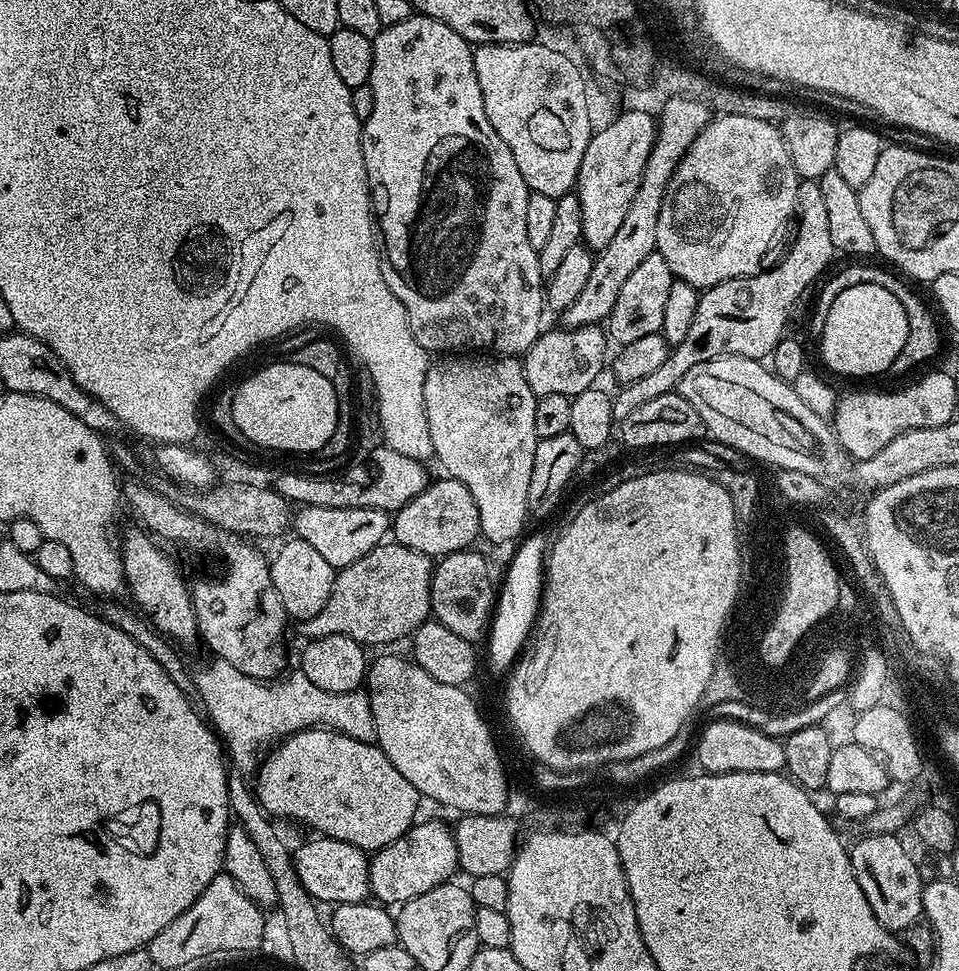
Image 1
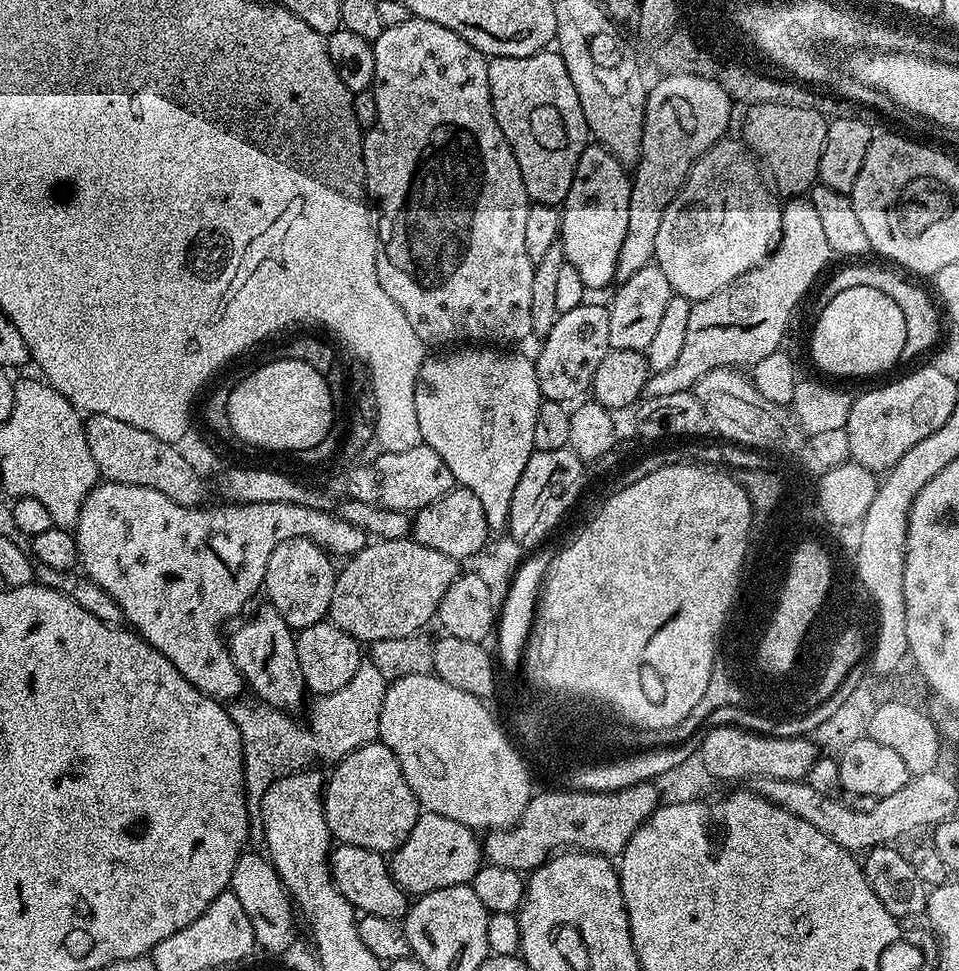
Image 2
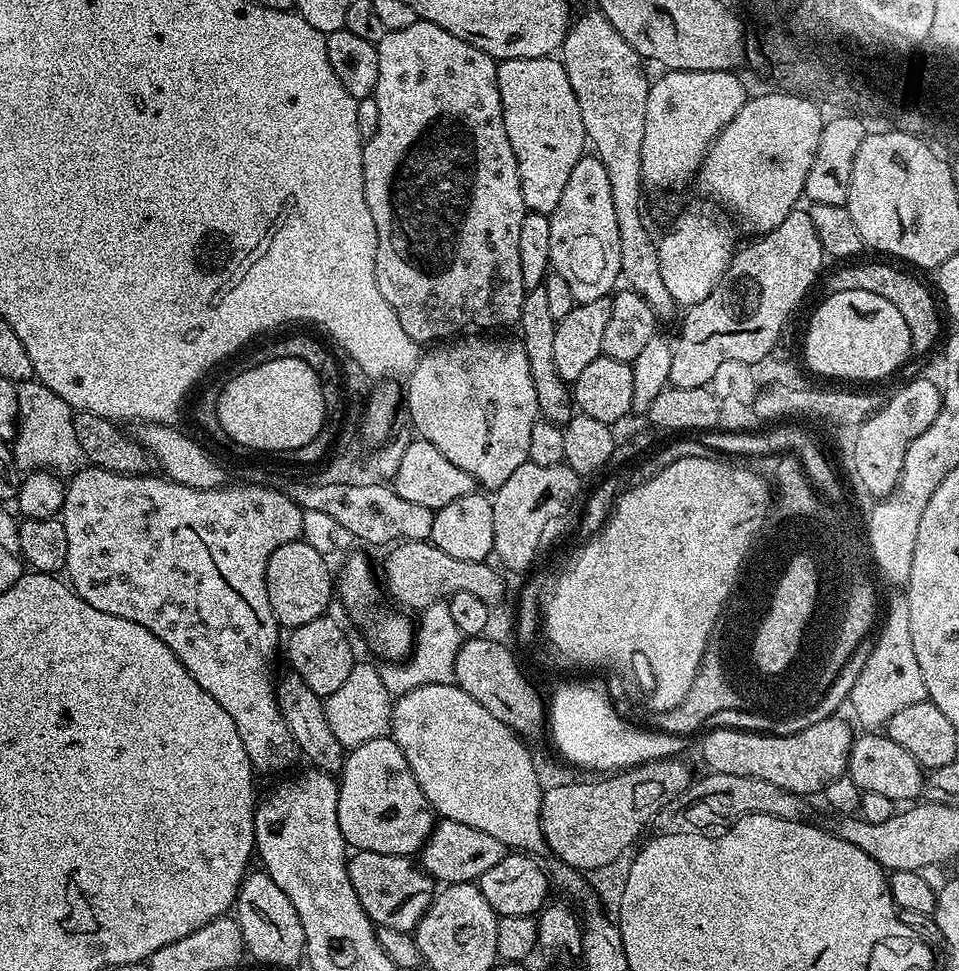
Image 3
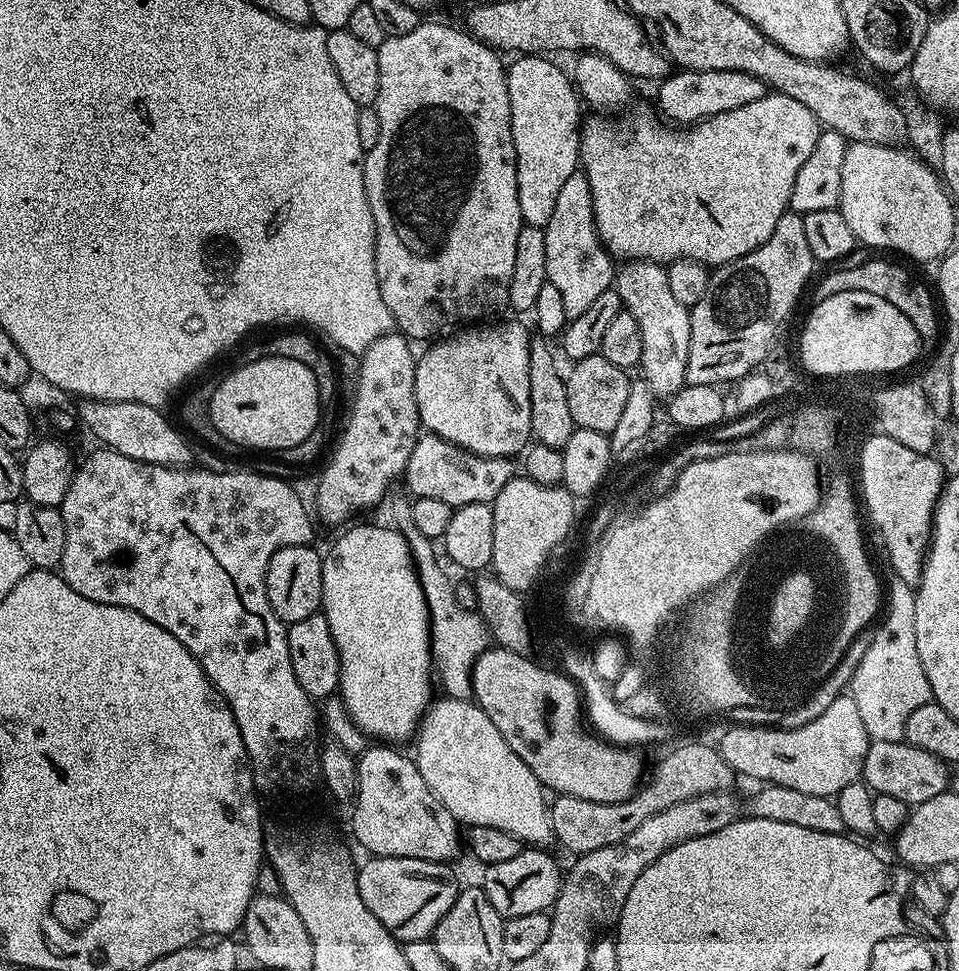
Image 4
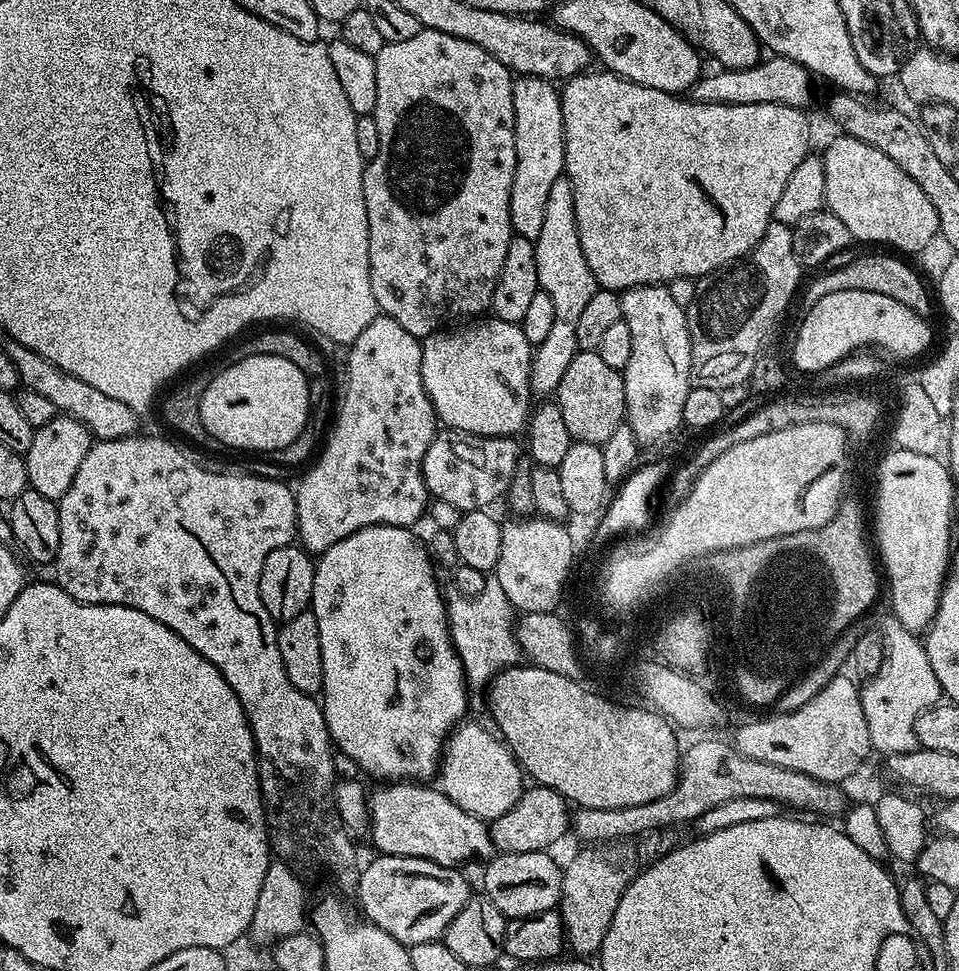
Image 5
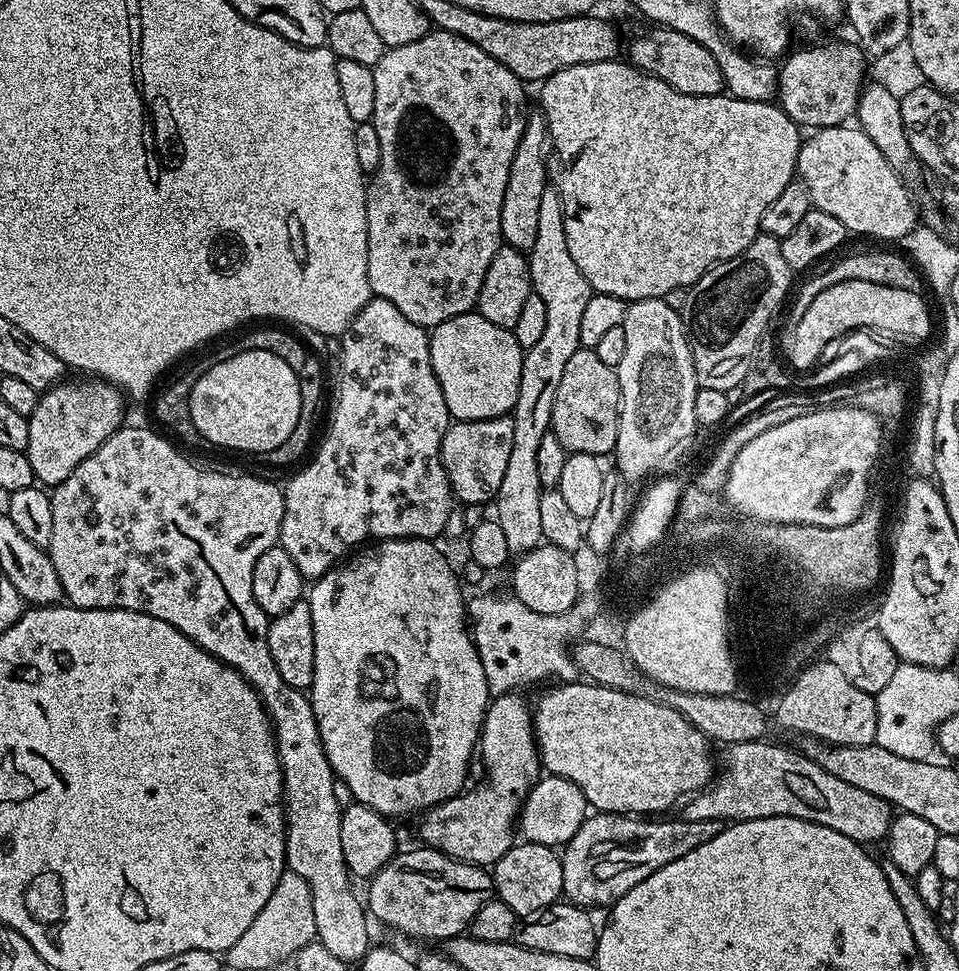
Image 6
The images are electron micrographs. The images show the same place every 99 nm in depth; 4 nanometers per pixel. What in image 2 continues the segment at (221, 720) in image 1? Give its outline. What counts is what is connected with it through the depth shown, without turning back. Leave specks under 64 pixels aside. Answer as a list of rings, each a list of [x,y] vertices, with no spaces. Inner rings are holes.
[[[367,658],[361,659],[357,673],[354,678],[342,686],[341,690],[334,694],[315,697],[314,704],[310,710],[310,729],[296,724],[289,713],[271,709],[267,705],[253,704],[248,706],[240,700],[235,701],[229,712],[232,720],[238,726],[240,737],[243,742],[243,768],[244,768],[244,791],[247,794],[247,814],[249,824],[249,843],[254,846],[263,845],[265,830],[262,826],[261,802],[270,788],[280,777],[286,777],[290,773],[301,772],[313,759],[324,758],[328,766],[334,766],[349,756],[354,749],[361,748],[366,744],[373,743],[379,739],[380,714],[385,698],[388,682],[382,676],[374,664]]]

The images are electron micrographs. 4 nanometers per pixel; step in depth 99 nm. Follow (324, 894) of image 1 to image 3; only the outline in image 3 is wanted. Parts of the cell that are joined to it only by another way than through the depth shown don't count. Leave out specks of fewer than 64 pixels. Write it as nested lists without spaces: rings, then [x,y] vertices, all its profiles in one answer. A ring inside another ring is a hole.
[[[356,850],[349,855],[348,873],[362,910],[366,910],[366,914],[377,928],[412,932],[432,904],[432,877],[425,876],[407,856],[383,856]]]

